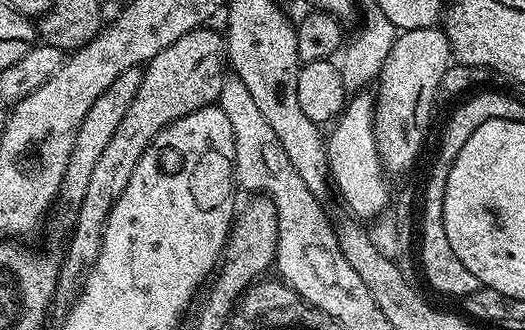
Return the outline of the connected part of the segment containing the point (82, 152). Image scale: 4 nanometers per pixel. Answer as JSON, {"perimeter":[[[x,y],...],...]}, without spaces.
{"perimeter":[[[141,66],[128,69],[108,85],[108,89],[88,109],[84,121],[78,126],[78,138],[74,145],[74,152],[70,154],[70,160],[66,166],[66,172],[62,178],[62,189],[60,192],[60,203],[70,210],[70,213],[77,212],[80,201],[84,197],[84,189],[88,189],[88,181],[92,178],[92,168],[96,166],[96,161],[100,161],[100,153],[108,145],[112,133],[116,133],[116,125],[124,117],[128,105],[132,105],[132,97],[136,97],[136,92],[140,90],[143,68]]]}

